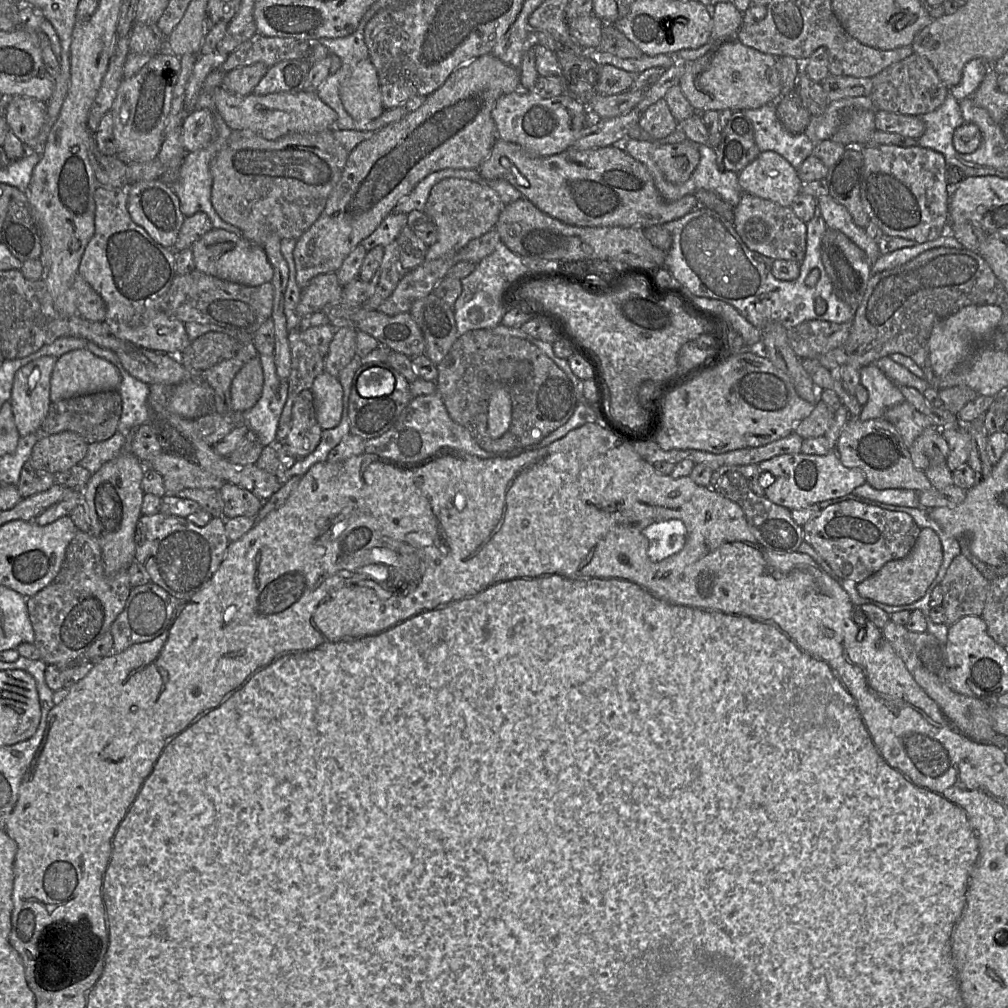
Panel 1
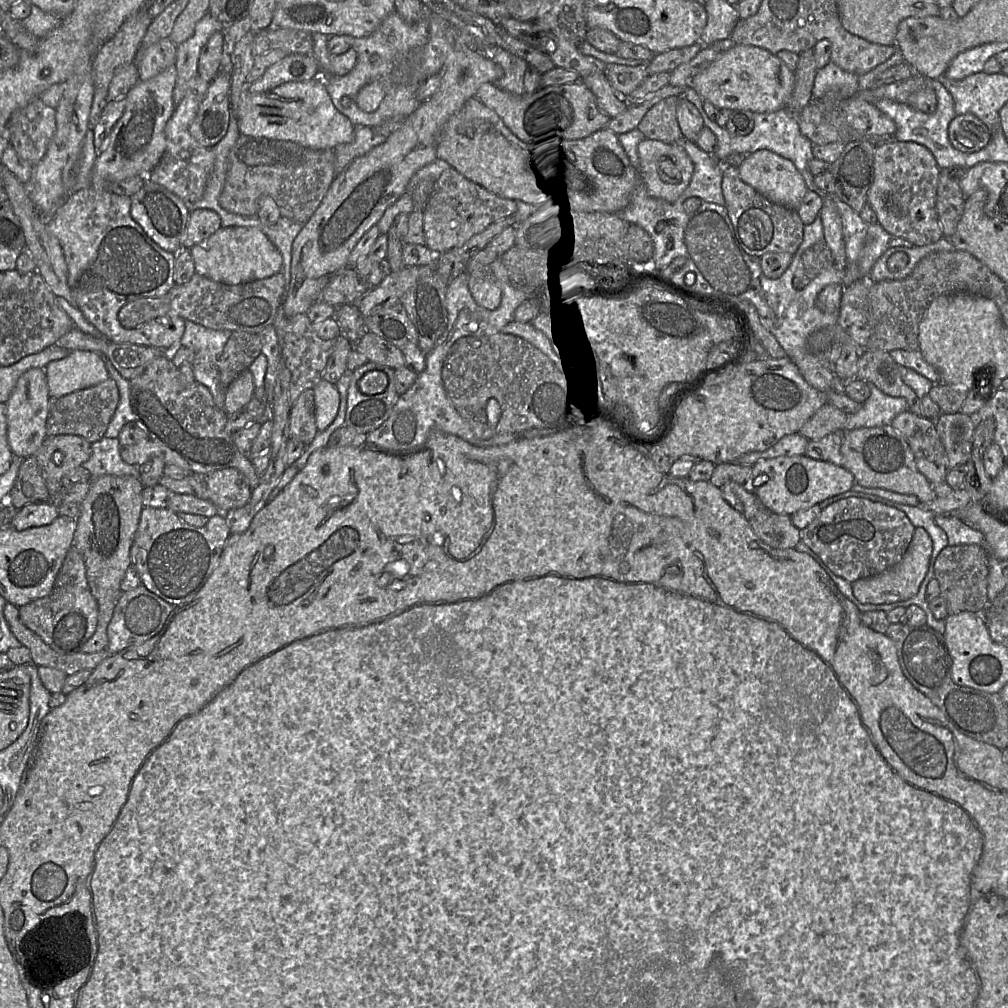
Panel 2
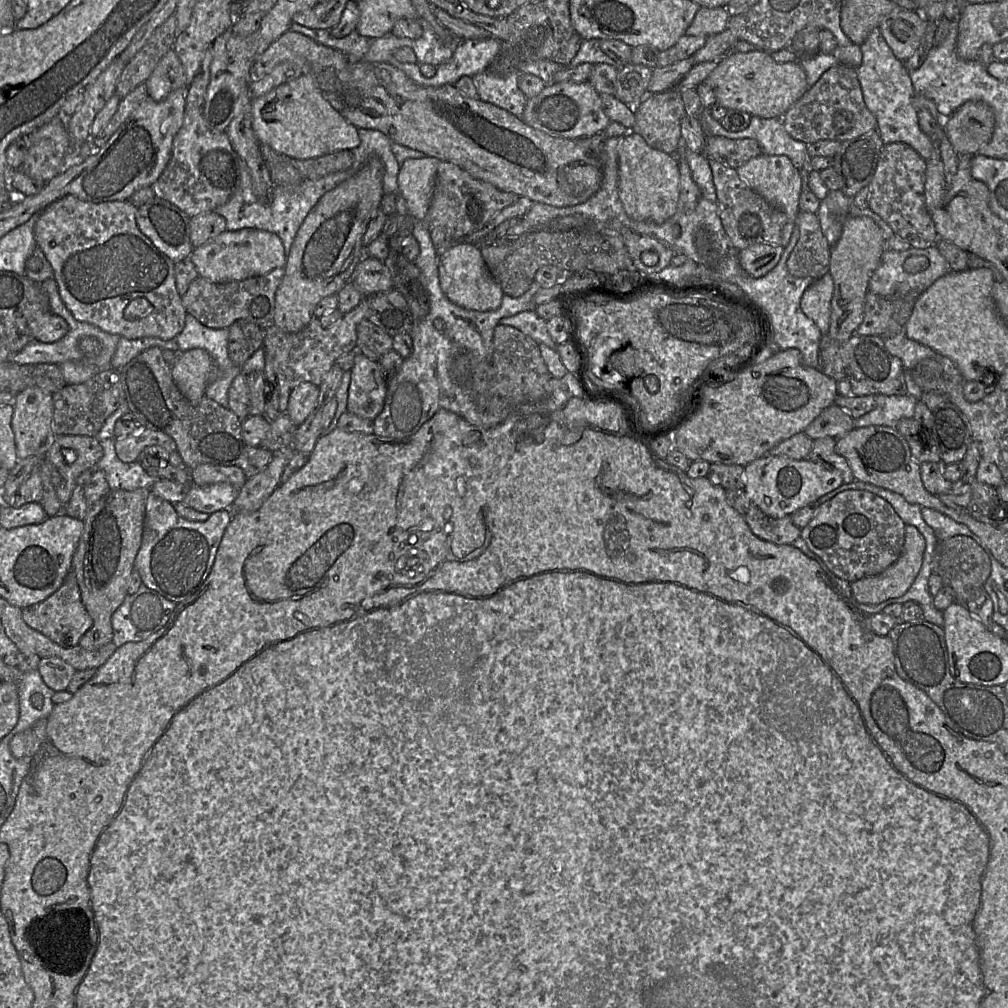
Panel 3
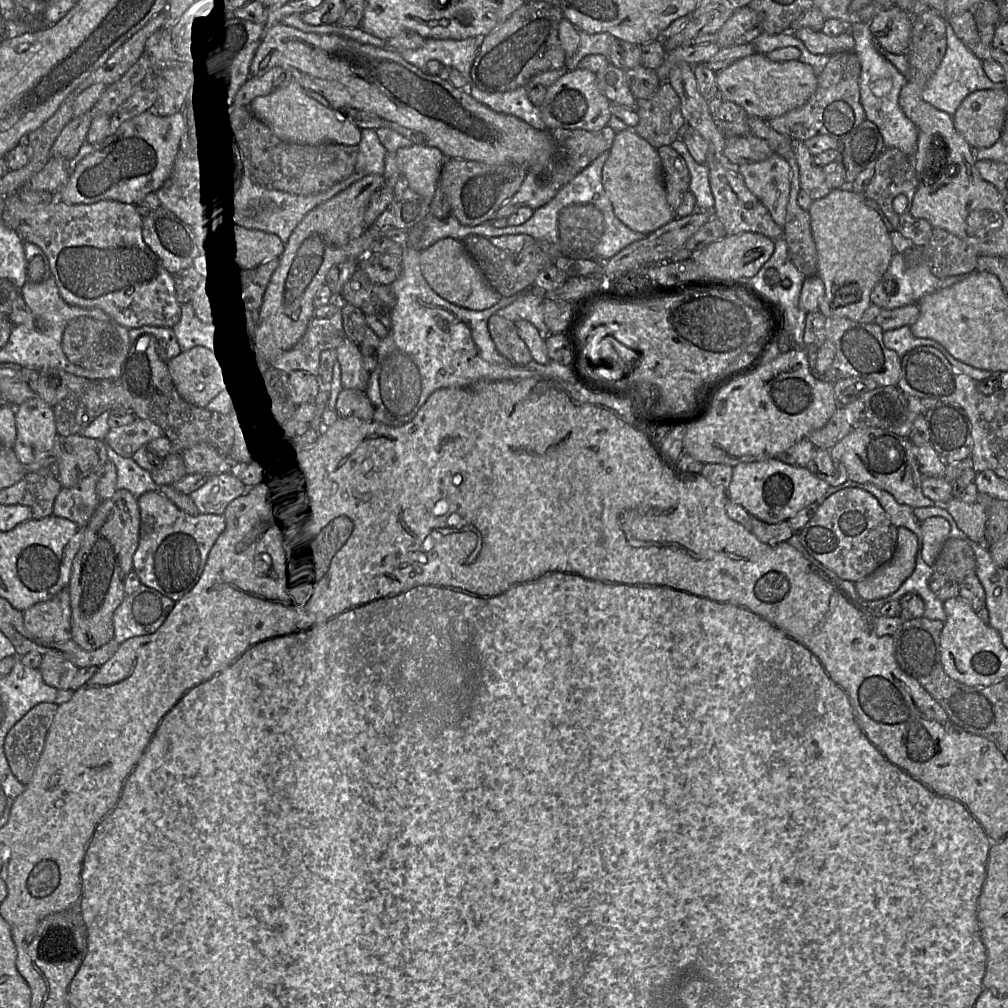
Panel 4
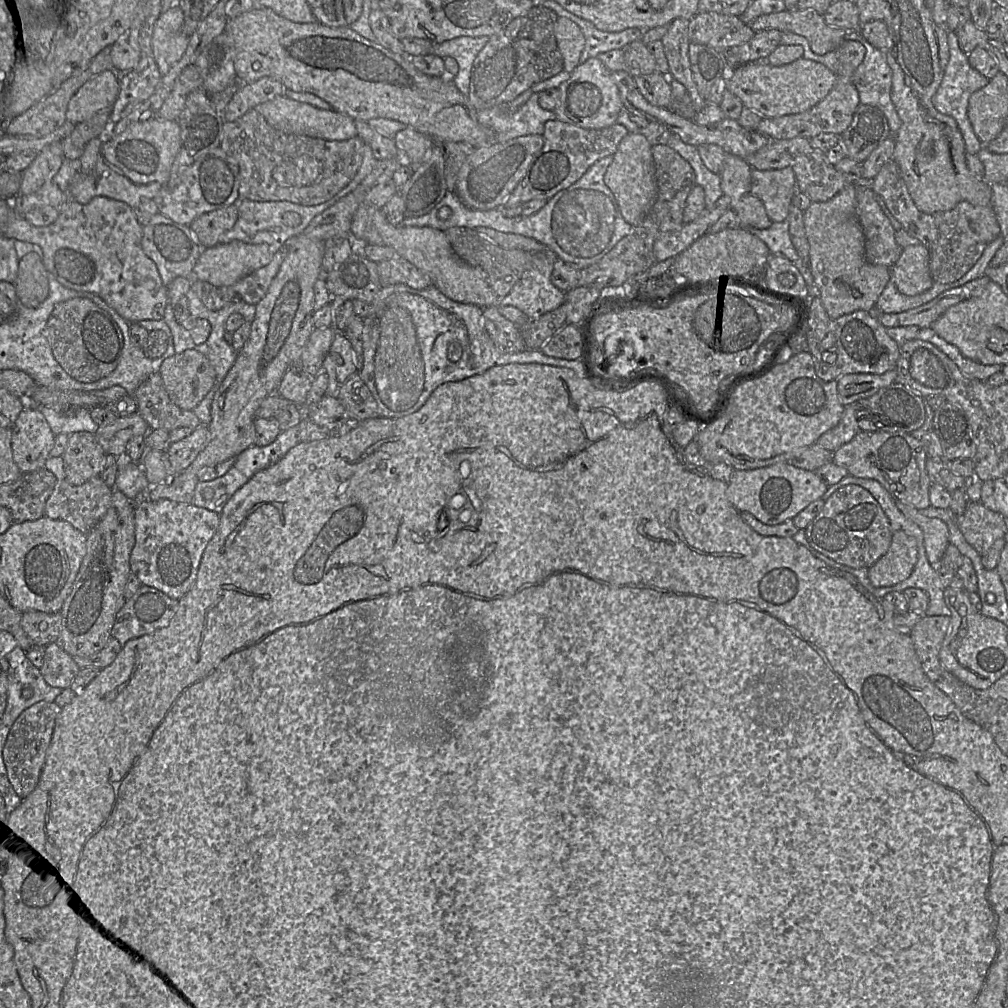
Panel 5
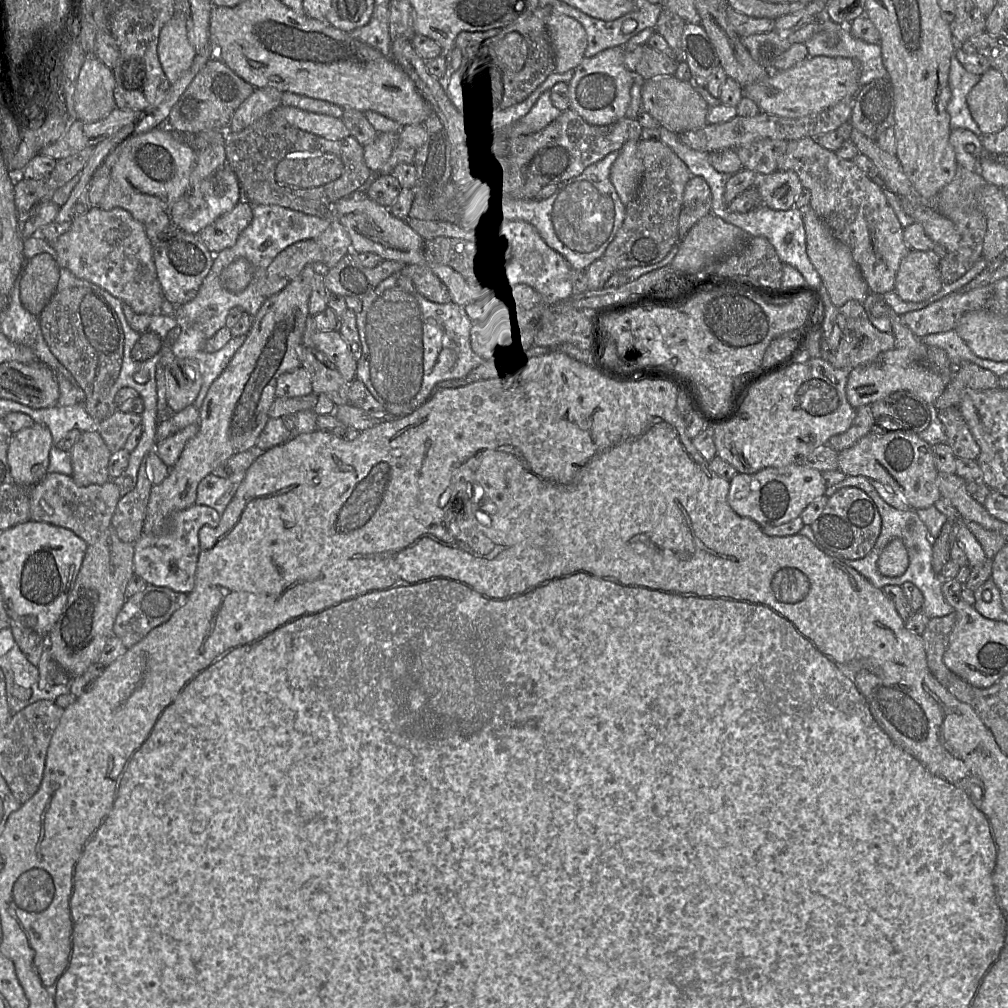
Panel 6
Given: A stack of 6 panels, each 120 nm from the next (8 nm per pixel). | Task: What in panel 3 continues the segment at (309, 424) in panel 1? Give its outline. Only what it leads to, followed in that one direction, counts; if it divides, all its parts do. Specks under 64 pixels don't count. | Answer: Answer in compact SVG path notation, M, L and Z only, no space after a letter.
M303 382L290 389L286 414L298 427L317 406L319 388L311 382Z

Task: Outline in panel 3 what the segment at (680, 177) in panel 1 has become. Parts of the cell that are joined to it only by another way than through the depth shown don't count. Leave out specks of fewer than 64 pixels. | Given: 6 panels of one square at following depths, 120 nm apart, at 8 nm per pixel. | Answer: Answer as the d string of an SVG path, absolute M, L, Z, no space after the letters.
M630 130L618 145L617 189L623 208L631 219L661 224L677 212L679 164L670 154L651 147L640 134Z

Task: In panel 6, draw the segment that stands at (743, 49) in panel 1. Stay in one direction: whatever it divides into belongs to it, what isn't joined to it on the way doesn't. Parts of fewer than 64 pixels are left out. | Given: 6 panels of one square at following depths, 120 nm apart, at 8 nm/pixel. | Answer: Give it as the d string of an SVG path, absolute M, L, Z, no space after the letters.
M807 56L785 70L773 70L763 79L743 87L743 95L765 113L798 118L812 115L835 105L846 97L853 97L859 86L860 66L846 57Z

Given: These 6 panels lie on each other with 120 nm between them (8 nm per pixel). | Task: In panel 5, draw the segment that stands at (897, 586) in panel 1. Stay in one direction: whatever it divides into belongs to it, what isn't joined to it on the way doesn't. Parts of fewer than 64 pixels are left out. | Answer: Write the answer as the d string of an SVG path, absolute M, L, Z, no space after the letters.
M902 530L892 535L888 551L868 568L868 577L874 587L893 586L907 579L918 560L915 537Z

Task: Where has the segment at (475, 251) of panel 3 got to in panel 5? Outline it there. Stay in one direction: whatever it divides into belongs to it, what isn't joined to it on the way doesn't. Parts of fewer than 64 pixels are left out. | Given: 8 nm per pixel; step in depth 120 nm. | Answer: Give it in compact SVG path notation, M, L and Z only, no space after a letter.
M363 203L353 215L350 232L360 251L361 245L370 244L393 248L397 257L412 263L431 279L432 285L453 301L480 308L499 306L499 298L480 273L454 253L445 232L431 227L393 226L381 209Z

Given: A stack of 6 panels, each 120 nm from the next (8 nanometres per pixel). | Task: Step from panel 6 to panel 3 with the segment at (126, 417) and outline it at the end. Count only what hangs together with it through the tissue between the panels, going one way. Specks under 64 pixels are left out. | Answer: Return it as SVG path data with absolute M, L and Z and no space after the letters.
M147 428L142 431L134 431L126 437L114 438L114 441L116 455L123 463L137 462L141 452L148 446L160 446L166 449L169 453L177 451L175 442L168 435Z

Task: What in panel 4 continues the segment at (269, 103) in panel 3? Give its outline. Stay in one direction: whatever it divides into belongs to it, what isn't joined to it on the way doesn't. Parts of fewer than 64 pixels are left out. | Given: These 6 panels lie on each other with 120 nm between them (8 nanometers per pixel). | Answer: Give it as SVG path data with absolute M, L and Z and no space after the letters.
M294 80L267 96L255 98L251 103L251 112L265 123L280 140L287 143L308 145L334 143L355 146L361 140L362 129L340 111L325 107L311 98L307 90Z

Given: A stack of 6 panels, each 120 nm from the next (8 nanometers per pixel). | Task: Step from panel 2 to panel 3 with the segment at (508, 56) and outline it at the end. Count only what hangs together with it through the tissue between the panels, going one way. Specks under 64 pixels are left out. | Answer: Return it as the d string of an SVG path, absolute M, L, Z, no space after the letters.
M513 70L503 76L483 71L474 78L479 99L521 117L529 98L520 88L524 74Z

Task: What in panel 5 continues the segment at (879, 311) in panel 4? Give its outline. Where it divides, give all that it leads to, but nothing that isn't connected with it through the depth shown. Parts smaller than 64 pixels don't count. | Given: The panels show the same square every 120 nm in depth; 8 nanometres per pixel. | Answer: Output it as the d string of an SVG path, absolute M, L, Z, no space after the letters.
M983 275L962 286L947 290L932 301L901 313L877 313L878 321L886 328L899 326L918 326L931 328L932 324L950 307L978 296L982 293L991 279Z

